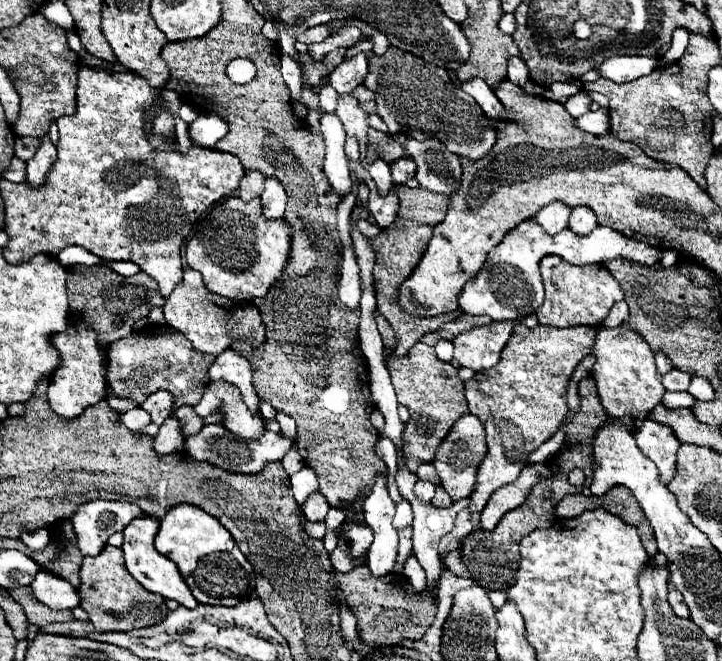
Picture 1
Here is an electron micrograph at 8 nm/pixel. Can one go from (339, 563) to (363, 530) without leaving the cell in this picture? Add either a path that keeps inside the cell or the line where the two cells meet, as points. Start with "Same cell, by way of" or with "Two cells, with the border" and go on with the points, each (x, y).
Two cells, with the border (341, 537), (347, 538), (348, 542), (350, 542), (349, 549), (351, 550), (352, 558), (362, 558), (362, 556), (366, 554)

